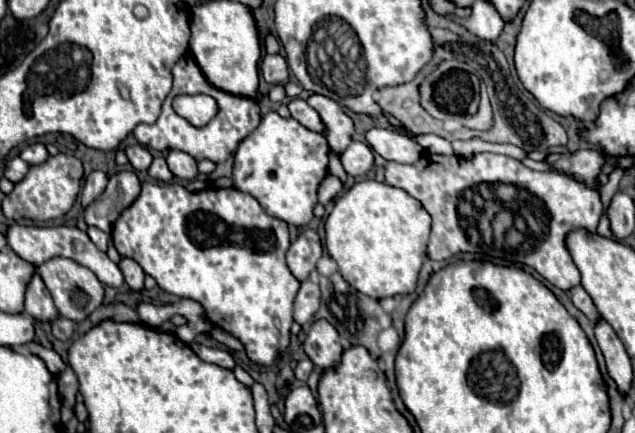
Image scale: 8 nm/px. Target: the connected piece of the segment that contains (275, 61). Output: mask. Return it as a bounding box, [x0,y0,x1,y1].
[261,55,289,85]

